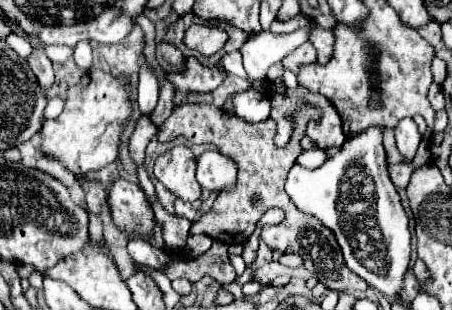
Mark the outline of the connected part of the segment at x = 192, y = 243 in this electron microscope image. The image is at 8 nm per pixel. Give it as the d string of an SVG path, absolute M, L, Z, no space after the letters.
M193 235L187 239L187 245L185 245L185 253L191 255L191 257L197 257L201 253L205 253L209 247L211 247L211 237L207 235Z

